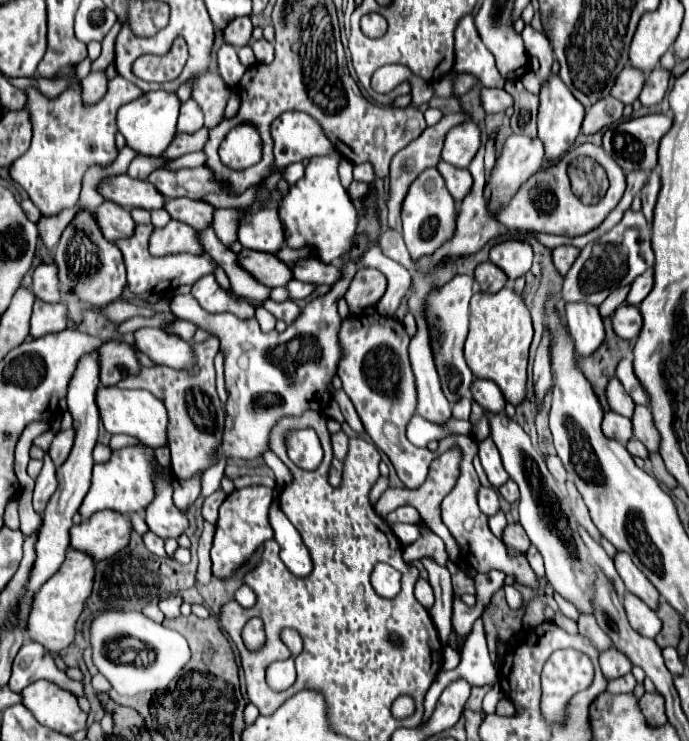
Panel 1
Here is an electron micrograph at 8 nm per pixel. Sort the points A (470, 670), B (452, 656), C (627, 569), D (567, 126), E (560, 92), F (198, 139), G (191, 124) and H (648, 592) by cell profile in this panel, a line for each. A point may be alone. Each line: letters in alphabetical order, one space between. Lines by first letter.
A
B
C H
D E
F
G

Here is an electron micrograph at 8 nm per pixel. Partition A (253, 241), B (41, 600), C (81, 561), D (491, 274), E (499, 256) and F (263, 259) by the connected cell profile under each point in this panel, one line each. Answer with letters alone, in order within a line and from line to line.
A
B C
D
E
F

